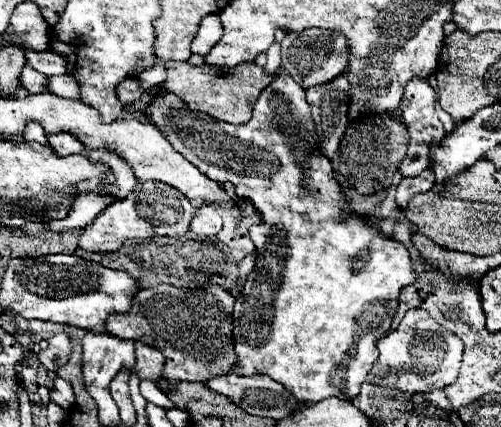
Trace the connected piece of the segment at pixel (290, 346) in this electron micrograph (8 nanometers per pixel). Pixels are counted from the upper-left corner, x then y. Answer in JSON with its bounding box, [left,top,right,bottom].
[145,74,415,404]

